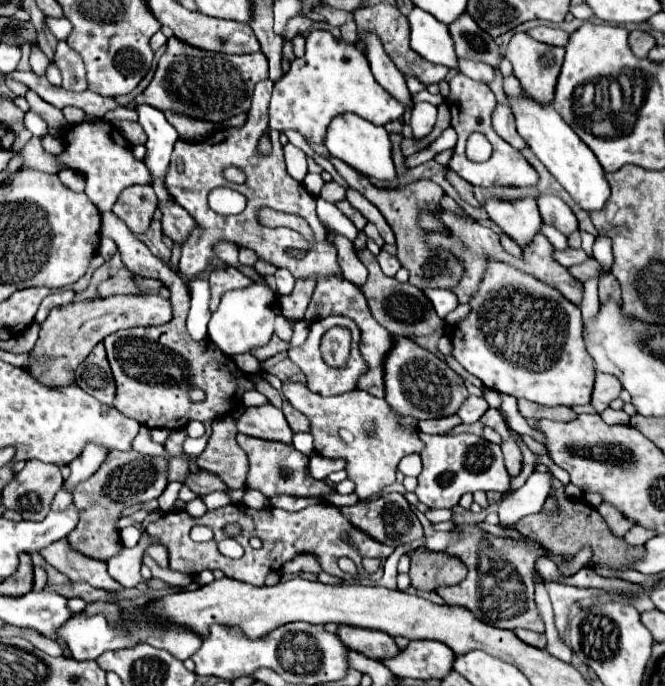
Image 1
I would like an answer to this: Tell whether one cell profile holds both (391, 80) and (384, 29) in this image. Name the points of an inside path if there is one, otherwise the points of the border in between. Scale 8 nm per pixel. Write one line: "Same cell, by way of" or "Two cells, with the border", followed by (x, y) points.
Two cells, with the border (366, 54), (367, 44), (364, 36), (375, 34), (381, 40), (385, 53), (389, 55), (397, 69), (405, 76)

